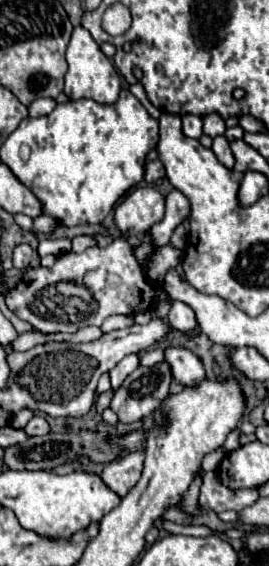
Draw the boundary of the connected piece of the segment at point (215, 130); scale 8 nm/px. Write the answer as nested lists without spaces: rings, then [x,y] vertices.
[[[209,113],[203,117],[203,133],[209,137],[217,137],[225,133],[225,121],[219,113]]]

